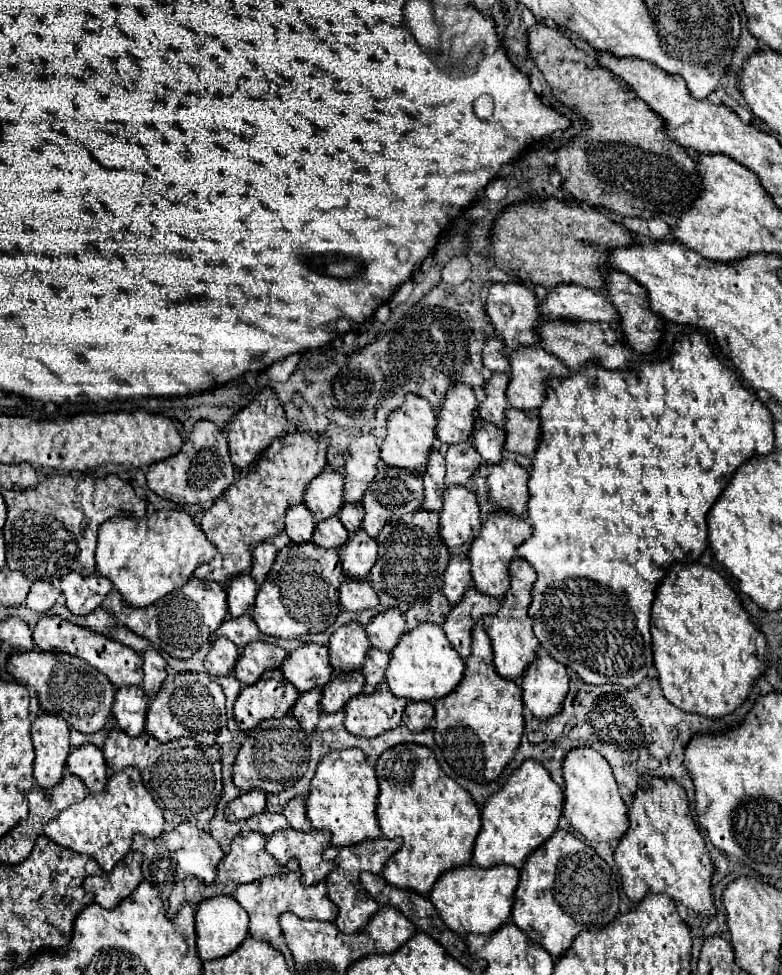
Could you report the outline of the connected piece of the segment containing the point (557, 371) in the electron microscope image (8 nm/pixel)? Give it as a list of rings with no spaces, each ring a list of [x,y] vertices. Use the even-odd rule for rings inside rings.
[[[540,344],[524,346],[524,348],[514,350],[512,356],[510,356],[510,366],[512,366],[512,378],[510,378],[506,396],[508,396],[510,406],[518,408],[518,410],[538,410],[540,404],[544,402],[548,380],[550,378],[568,378],[570,376],[568,366],[562,360],[558,360],[554,354],[546,352]]]

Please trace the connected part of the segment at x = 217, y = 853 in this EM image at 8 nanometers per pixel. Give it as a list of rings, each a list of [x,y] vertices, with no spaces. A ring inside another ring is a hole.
[[[180,824],[172,832],[162,834],[154,844],[148,848],[144,862],[142,862],[142,874],[148,884],[158,888],[162,898],[166,898],[176,882],[182,882],[186,876],[198,878],[202,884],[212,884],[216,880],[216,866],[224,858],[224,852],[220,844],[204,830],[196,828],[194,824]]]

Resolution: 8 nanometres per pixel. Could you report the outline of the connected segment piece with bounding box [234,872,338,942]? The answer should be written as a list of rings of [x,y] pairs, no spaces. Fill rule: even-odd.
[[[286,872],[280,876],[272,876],[272,878],[264,878],[264,880],[256,880],[252,884],[244,884],[236,890],[236,900],[238,904],[248,912],[250,916],[250,934],[258,940],[276,940],[282,930],[278,924],[280,914],[284,912],[294,912],[300,918],[308,918],[308,920],[326,920],[326,922],[334,922],[338,916],[338,908],[328,900],[326,894],[326,884],[314,884],[314,886],[302,886],[300,884],[300,874],[298,872]]]

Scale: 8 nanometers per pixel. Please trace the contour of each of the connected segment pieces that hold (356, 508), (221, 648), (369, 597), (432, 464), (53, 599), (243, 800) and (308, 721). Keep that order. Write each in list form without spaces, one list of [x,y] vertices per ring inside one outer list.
[[[344,504],[340,514],[338,514],[340,522],[344,524],[344,528],[352,534],[356,530],[362,528],[362,518],[364,518],[364,508],[362,504]]]
[[[220,638],[208,652],[204,666],[206,666],[208,674],[220,678],[220,676],[226,676],[228,672],[232,672],[238,656],[240,656],[240,650],[228,638]]]
[[[348,578],[340,588],[340,602],[348,612],[364,612],[376,608],[380,604],[378,594],[372,590],[368,582]]]
[[[432,450],[428,466],[426,466],[426,472],[422,476],[424,478],[424,504],[422,504],[422,508],[440,512],[440,508],[442,508],[442,494],[446,490],[444,474],[446,474],[444,454],[440,454],[438,450]]]
[[[38,580],[38,582],[34,582],[32,588],[30,588],[30,594],[28,594],[28,598],[26,598],[26,606],[32,608],[34,612],[48,614],[50,608],[58,602],[58,596],[60,596],[60,588],[58,588],[58,586]]]
[[[250,790],[250,792],[242,792],[236,800],[232,800],[226,808],[226,818],[230,822],[238,822],[238,820],[246,820],[254,814],[264,812],[266,808],[266,794],[262,790]]]
[[[314,688],[312,692],[304,692],[300,694],[292,714],[298,718],[302,730],[310,736],[316,732],[318,728],[318,718],[320,718],[320,696],[322,696],[322,690],[320,688]]]

